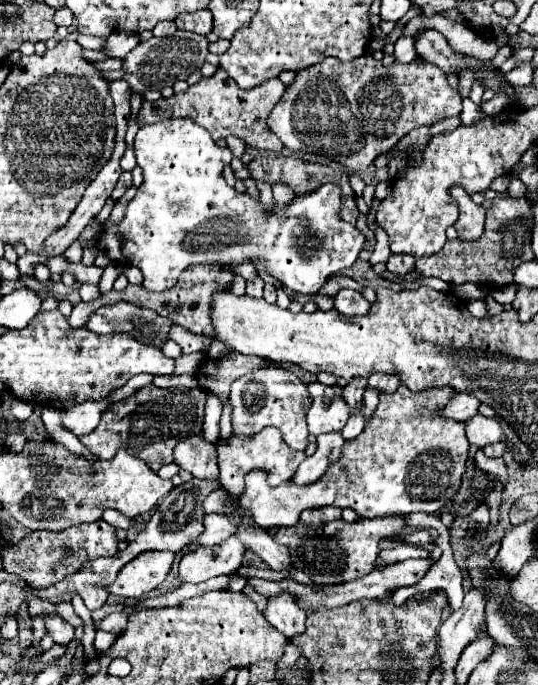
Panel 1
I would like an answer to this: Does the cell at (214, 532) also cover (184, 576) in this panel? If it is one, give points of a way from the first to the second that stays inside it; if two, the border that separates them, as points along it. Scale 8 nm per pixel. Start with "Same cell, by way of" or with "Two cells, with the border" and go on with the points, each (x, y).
Two cells, with the border (182, 557), (190, 555), (191, 552), (199, 551), (199, 548), (215, 547), (228, 537), (236, 535)

